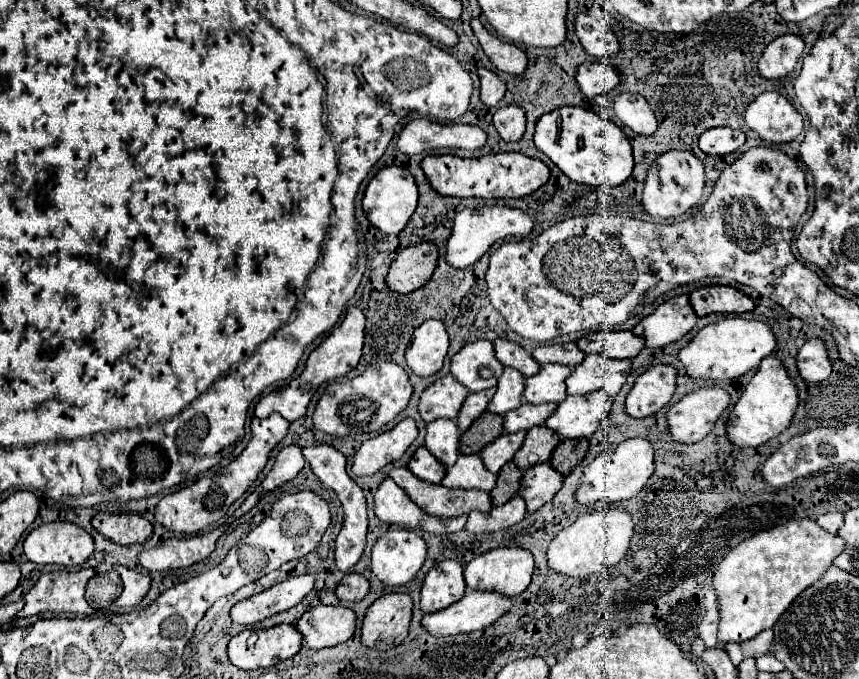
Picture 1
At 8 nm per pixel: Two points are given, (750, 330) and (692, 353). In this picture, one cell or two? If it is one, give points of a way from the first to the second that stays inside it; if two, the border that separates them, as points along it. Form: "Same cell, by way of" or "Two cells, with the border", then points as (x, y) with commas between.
Same cell, by way of (722, 345)

